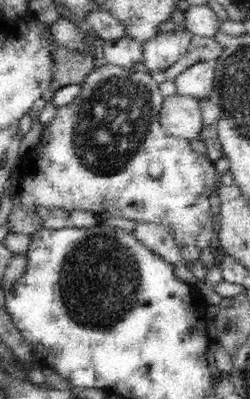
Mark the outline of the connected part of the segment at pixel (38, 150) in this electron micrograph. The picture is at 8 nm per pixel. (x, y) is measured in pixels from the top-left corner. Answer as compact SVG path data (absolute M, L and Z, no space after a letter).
M105 59L103 66L96 70L91 70L81 83L81 89L79 95L73 98L71 103L66 106L56 107L55 117L43 128L42 135L39 142L32 149L30 156L33 157L33 161L30 169L21 176L21 201L25 207L47 207L47 209L53 209L53 207L63 207L67 211L101 211L107 207L107 212L104 214L113 217L123 217L123 219L132 220L136 223L151 223L161 225L173 234L176 239L177 246L182 250L180 258L187 262L188 267L191 269L191 265L194 261L198 261L202 250L211 246L211 241L215 237L215 229L213 229L213 217L211 210L211 193L216 193L215 188L215 164L204 155L198 154L189 141L177 139L173 136L169 136L165 132L165 128L161 126L159 122L159 113L164 101L164 94L160 90L161 81L159 78L149 74L149 72L129 71L127 68L115 66L109 63Z

